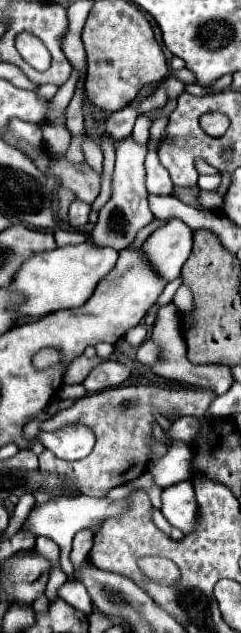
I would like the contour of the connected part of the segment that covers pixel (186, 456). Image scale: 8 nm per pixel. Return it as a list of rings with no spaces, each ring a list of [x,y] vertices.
[[[170,439],[168,453],[160,457],[160,461],[150,465],[148,471],[152,475],[152,481],[158,487],[166,489],[170,485],[190,479],[190,463],[192,463],[192,449],[184,441]]]

